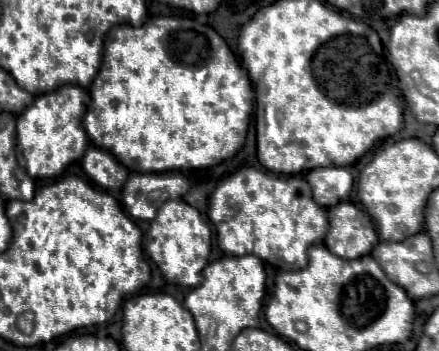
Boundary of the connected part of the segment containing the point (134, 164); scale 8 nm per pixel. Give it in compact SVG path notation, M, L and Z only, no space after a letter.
M151 17L145 25L133 27L133 25L119 25L111 27L105 39L103 49L103 63L97 73L97 77L91 83L91 99L93 109L85 115L85 131L95 147L103 147L105 151L111 151L119 163L123 163L133 173L161 173L161 171L191 171L191 169L205 169L219 165L225 159L231 159L239 147L245 143L247 130L254 112L255 93L247 71L239 65L239 61L233 61L233 53L225 39L209 25L197 23L189 17Z

